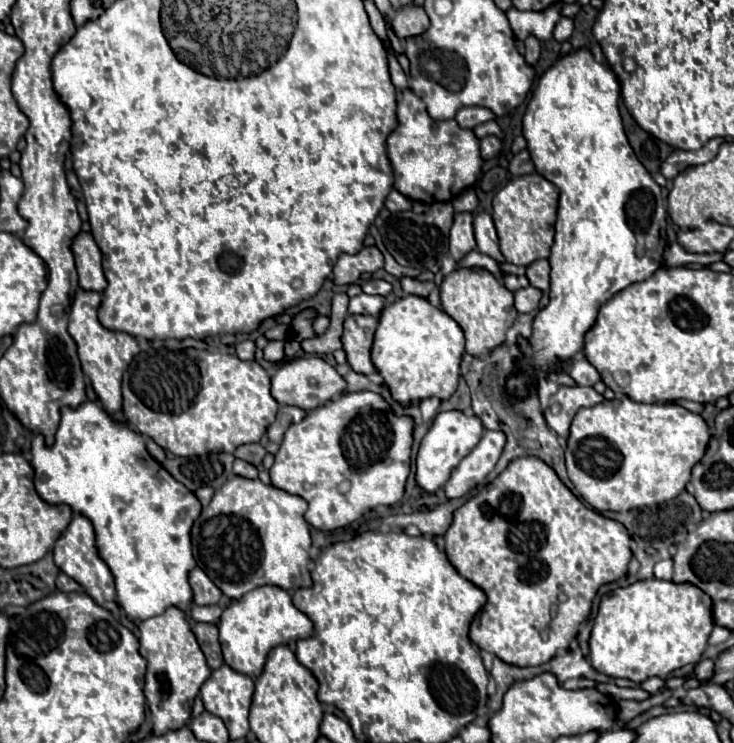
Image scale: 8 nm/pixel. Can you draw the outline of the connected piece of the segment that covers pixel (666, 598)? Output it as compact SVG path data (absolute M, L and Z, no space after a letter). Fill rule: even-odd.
M638 580L602 596L590 636L590 662L612 678L628 678L640 684L650 676L666 678L674 670L696 664L714 628L712 600L690 582Z

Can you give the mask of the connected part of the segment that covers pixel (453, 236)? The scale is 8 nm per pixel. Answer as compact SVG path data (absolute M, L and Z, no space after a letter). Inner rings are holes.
M470 212L454 214L454 224L450 230L450 254L454 256L454 260L460 260L464 254L476 248L472 220L474 216Z

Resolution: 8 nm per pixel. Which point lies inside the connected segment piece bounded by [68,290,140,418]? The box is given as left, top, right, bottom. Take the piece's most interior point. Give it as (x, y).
(104, 354)

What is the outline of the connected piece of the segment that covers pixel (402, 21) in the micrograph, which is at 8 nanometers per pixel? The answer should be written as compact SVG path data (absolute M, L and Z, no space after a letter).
M414 4L400 8L392 20L392 28L400 40L406 40L410 36L420 36L430 26L430 20L426 12Z

